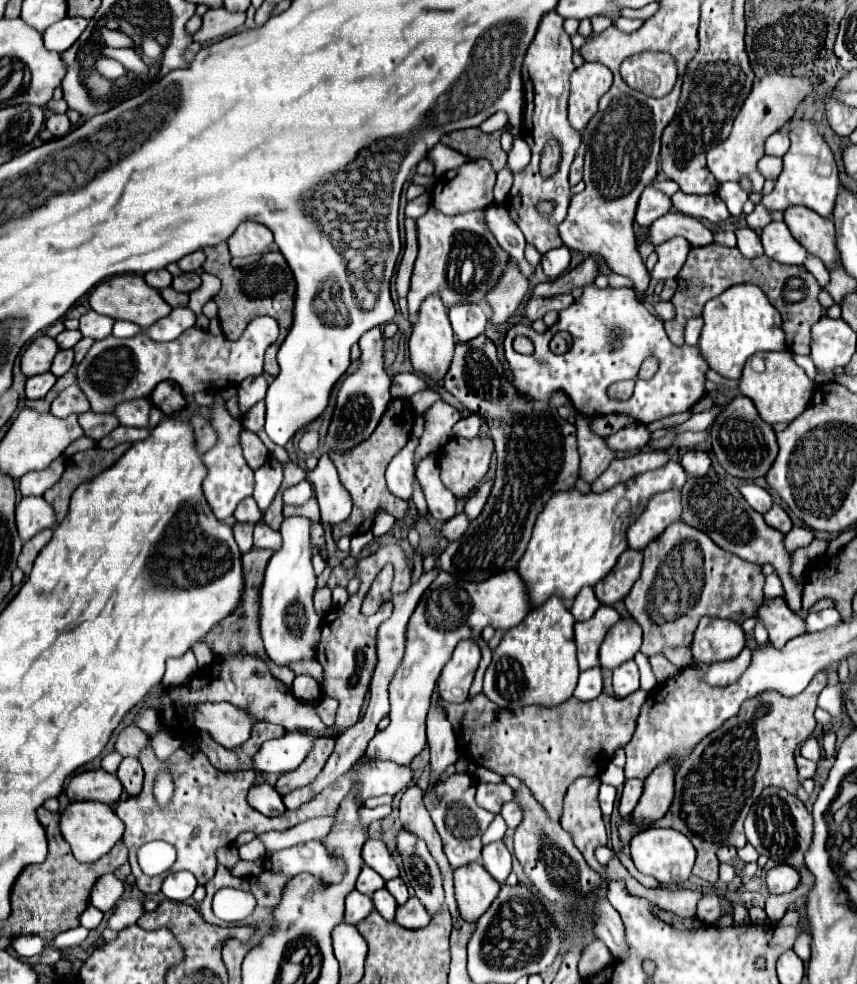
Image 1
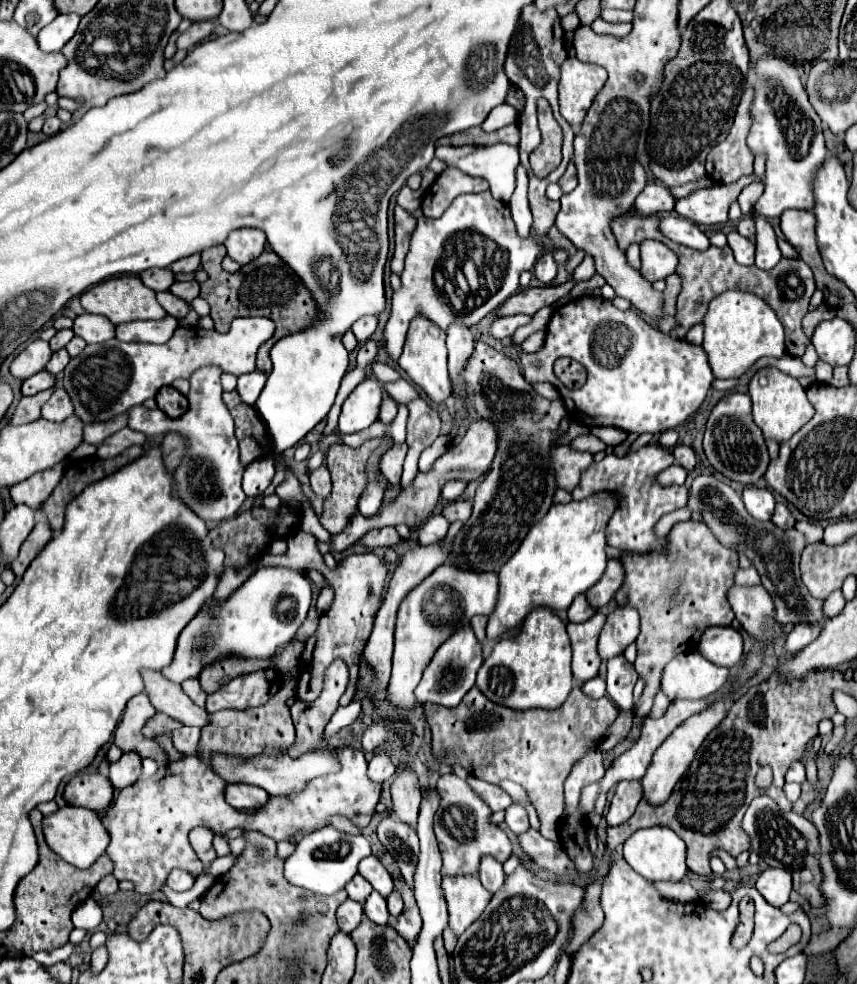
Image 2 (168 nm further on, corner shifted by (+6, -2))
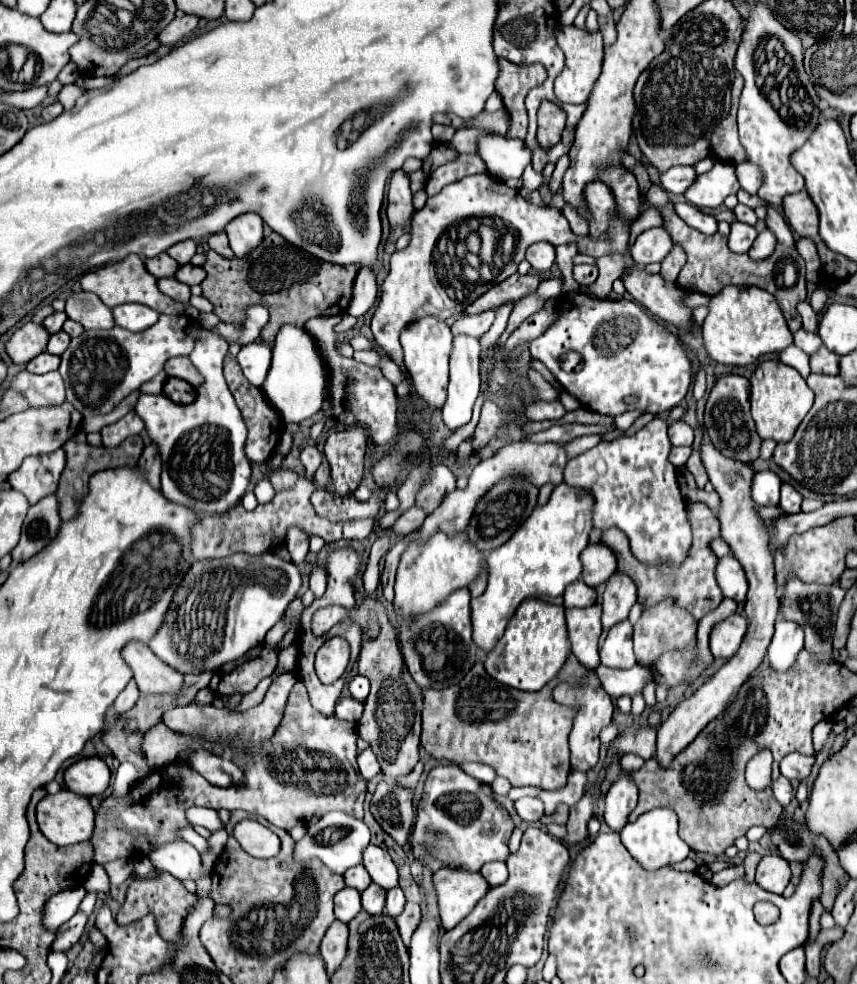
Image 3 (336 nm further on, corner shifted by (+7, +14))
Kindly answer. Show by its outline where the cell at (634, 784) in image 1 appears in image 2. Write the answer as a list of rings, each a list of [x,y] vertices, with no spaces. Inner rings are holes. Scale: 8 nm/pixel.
[[[639,780],[619,782],[615,788],[615,794],[613,794],[613,800],[609,804],[609,810],[605,814],[607,824],[619,826],[619,824],[627,822],[633,816],[641,798],[643,798],[643,788],[641,788]]]

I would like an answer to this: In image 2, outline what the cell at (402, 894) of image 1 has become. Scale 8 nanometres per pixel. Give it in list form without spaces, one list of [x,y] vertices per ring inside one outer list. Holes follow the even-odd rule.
[[[397,890],[387,898],[387,906],[389,906],[389,914],[393,920],[403,912],[403,900],[401,900],[401,894]]]

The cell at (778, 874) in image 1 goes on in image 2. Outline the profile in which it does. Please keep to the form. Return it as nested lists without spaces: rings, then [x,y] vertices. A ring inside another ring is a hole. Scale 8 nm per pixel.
[[[767,868],[759,874],[755,888],[771,906],[781,908],[783,904],[787,904],[791,894],[791,874],[781,868]]]

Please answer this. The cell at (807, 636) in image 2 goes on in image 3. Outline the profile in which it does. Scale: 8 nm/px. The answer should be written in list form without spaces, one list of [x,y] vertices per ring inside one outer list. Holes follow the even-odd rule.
[[[778,620],[772,644],[768,648],[770,668],[786,670],[796,662],[798,652],[804,648],[804,632],[800,624],[790,620]]]

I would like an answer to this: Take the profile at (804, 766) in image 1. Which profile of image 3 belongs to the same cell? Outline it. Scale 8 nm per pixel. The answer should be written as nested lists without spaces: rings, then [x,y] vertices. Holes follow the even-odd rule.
[[[792,752],[782,758],[780,772],[790,780],[804,780],[810,774],[812,764],[814,764],[814,756],[802,756],[798,752]]]

